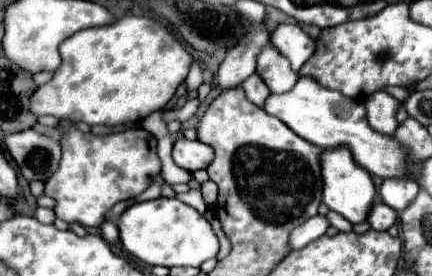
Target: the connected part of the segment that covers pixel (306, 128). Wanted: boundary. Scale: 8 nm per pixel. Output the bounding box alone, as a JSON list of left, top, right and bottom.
[264,76,410,178]

